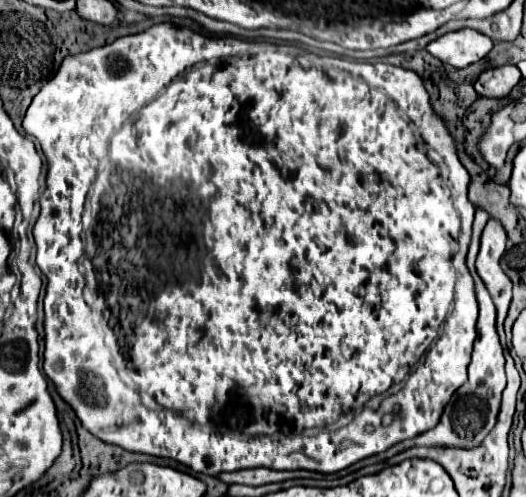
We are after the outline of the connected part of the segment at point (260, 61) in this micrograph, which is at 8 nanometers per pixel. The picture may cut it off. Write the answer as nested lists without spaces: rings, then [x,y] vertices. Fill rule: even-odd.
[[[159,23],[159,25],[149,27],[147,31],[137,33],[137,35],[119,37],[115,43],[111,43],[107,47],[91,49],[87,53],[67,55],[63,59],[63,63],[59,65],[55,77],[49,79],[41,87],[41,91],[35,95],[33,103],[29,105],[29,109],[27,109],[25,117],[23,117],[23,129],[25,129],[25,133],[33,135],[39,141],[41,149],[43,149],[43,153],[47,157],[47,163],[49,163],[47,189],[45,189],[45,193],[41,197],[41,215],[39,215],[35,227],[33,227],[33,237],[35,237],[35,245],[37,245],[37,267],[47,277],[47,293],[45,293],[45,361],[43,361],[43,371],[55,383],[57,393],[61,395],[61,399],[67,401],[73,407],[73,411],[81,419],[83,427],[87,431],[91,431],[97,439],[101,439],[103,443],[109,443],[109,445],[117,445],[117,447],[121,447],[125,451],[131,451],[131,453],[145,453],[145,455],[153,455],[153,457],[175,459],[175,461],[187,465],[189,469],[193,469],[195,473],[205,473],[205,475],[213,475],[213,477],[219,475],[219,473],[225,473],[225,471],[255,469],[255,467],[279,467],[279,469],[317,467],[317,473],[337,473],[337,471],[341,471],[341,469],[345,469],[345,467],[349,467],[349,465],[353,465],[353,463],[357,463],[357,461],[361,461],[365,457],[371,457],[371,455],[377,455],[381,451],[387,451],[391,445],[395,445],[395,443],[399,443],[403,439],[417,437],[417,435],[433,429],[439,423],[441,413],[443,413],[445,405],[449,403],[451,395],[467,381],[467,365],[471,361],[471,349],[473,349],[473,341],[477,337],[477,333],[475,333],[475,323],[477,323],[475,287],[473,287],[473,277],[471,277],[467,265],[465,265],[465,251],[467,251],[467,245],[471,241],[471,221],[469,221],[471,217],[463,215],[463,211],[459,209],[459,207],[463,207],[461,203],[467,205],[469,173],[467,173],[467,169],[461,165],[461,161],[457,157],[455,139],[447,131],[443,119],[439,115],[435,115],[435,111],[431,109],[429,93],[427,93],[427,89],[423,85],[423,79],[415,71],[409,71],[409,69],[403,69],[403,67],[395,67],[395,65],[387,65],[387,63],[372,63],[376,58],[380,57],[361,60],[360,57],[359,59],[354,59],[351,57],[321,54],[317,50],[314,50],[311,45],[307,46],[299,42],[267,40],[263,38],[259,39],[259,43],[239,41],[235,37],[217,37],[215,39],[215,37],[207,37],[207,35],[195,33],[195,31],[187,29],[187,27],[175,27],[171,23]],[[287,149],[293,149],[291,151],[291,159],[283,155]],[[88,205],[93,213],[97,213],[97,216],[95,216],[97,219],[95,219],[95,225],[93,225],[95,253],[89,257],[91,267],[93,267],[93,279],[87,281],[86,285],[85,273],[82,274],[77,269],[77,263],[84,255],[84,243],[81,238],[81,233],[83,232],[82,217]],[[91,307],[93,309],[103,309],[103,319],[107,317],[107,323],[109,323],[109,327],[113,331],[113,339],[117,337],[117,341],[119,341],[117,351],[115,351],[115,347],[111,347],[112,336],[109,335],[109,331],[99,331],[99,327],[95,327],[95,315],[91,315]],[[405,379],[409,379],[409,385],[403,385],[403,389],[399,393],[385,397],[381,401],[381,405],[379,405],[377,411],[371,411],[371,409],[365,407],[347,427],[341,427],[337,431],[323,431],[323,433],[313,435],[313,437],[303,435],[307,429],[315,429],[315,427],[337,423],[341,415],[353,413],[355,409],[363,407],[371,397],[387,393],[387,389],[391,387],[391,383],[401,383]],[[281,441],[283,441],[283,447],[287,447],[287,453],[279,453],[279,443]],[[289,453],[291,455],[295,453],[295,465],[293,467],[289,467]]]

